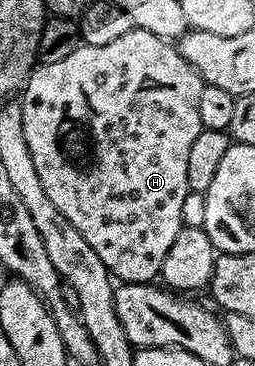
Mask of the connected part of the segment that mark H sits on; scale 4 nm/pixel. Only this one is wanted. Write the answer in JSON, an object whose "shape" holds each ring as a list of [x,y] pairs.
{"shape":[[[135,27],[133,31],[124,33],[117,41],[109,45],[85,45],[78,47],[76,53],[64,57],[60,61],[38,63],[30,72],[24,90],[20,95],[24,135],[28,141],[28,153],[32,153],[32,162],[36,165],[36,173],[40,173],[40,185],[44,185],[44,193],[52,200],[52,205],[68,217],[68,221],[95,249],[97,256],[107,266],[111,276],[122,283],[153,284],[162,274],[164,257],[176,241],[176,233],[184,226],[182,210],[186,207],[186,195],[191,194],[188,185],[188,153],[192,143],[204,129],[200,121],[200,93],[203,89],[202,78],[197,69],[181,55],[171,40],[156,37],[156,33],[148,33]]]}

